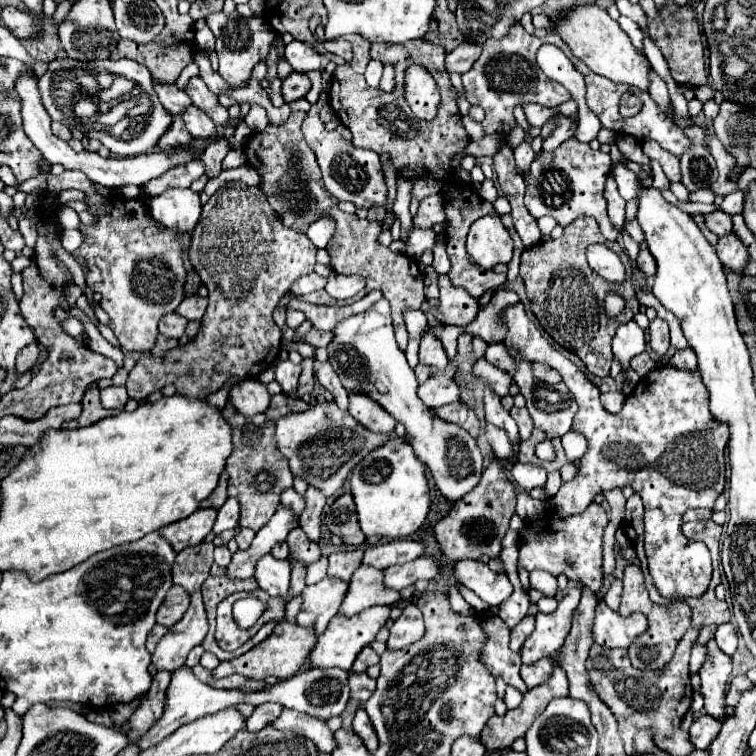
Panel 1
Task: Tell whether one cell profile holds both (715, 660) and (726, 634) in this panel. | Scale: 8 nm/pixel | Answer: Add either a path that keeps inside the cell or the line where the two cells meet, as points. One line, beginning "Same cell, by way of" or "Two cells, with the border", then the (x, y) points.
Two cells, with the border (714, 638), (716, 639), (718, 648), (724, 654), (731, 656)

